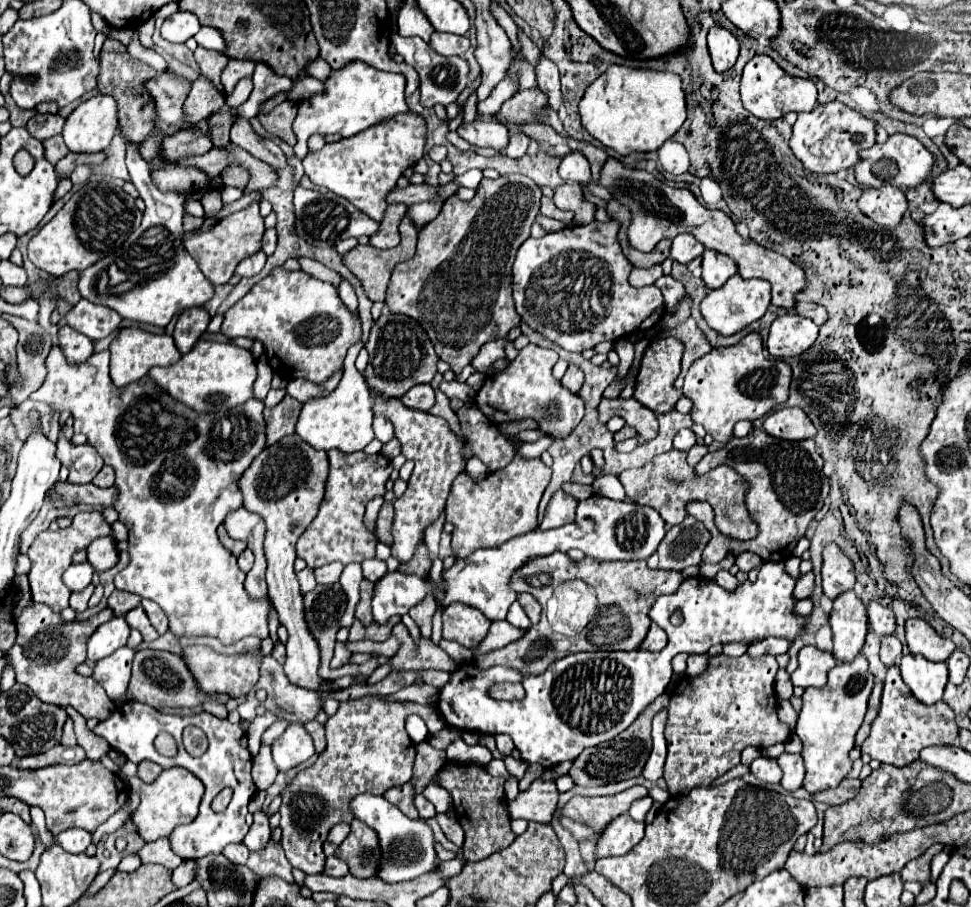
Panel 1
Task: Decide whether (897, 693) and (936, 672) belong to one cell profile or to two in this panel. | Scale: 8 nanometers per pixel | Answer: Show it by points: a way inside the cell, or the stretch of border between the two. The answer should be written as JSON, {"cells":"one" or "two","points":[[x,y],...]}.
{"cells":"two","points":[[898,664],[903,681],[911,690],[911,693],[920,702],[925,703],[925,705],[931,706],[935,703],[938,703],[941,700]]}

